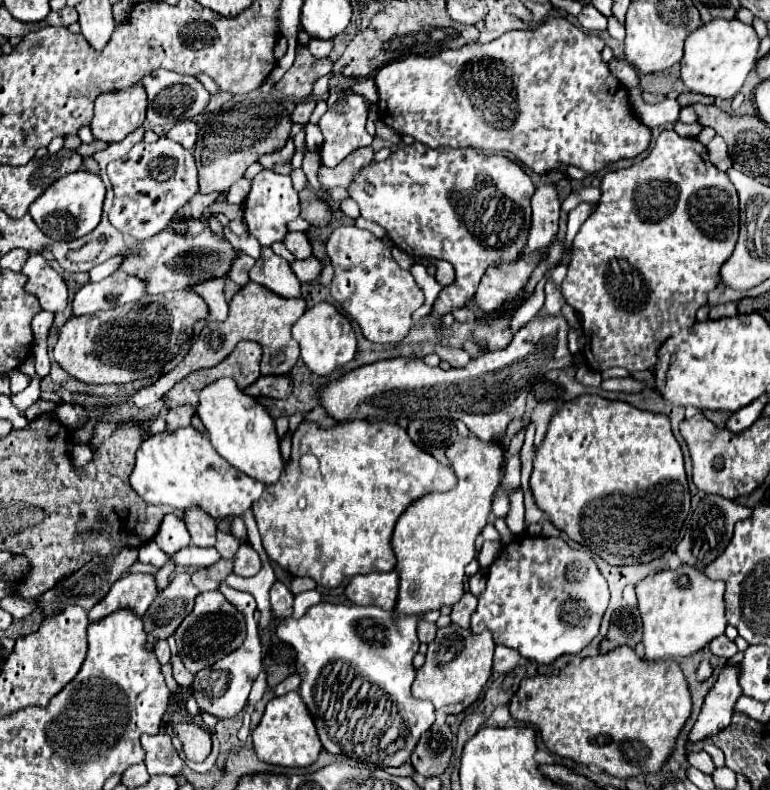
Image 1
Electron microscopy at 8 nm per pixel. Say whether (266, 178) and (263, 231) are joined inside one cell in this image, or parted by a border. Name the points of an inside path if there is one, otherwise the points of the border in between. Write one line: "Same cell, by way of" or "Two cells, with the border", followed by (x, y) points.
Same cell, by way of (275, 190)

